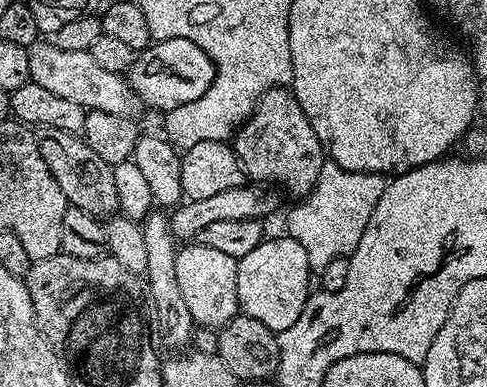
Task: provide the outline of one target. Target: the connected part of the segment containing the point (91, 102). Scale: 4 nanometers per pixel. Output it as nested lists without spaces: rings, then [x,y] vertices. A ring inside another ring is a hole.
[[[52,42],[36,43],[29,50],[28,70],[36,86],[44,86],[44,90],[57,94],[59,98],[80,102],[87,110],[104,110],[104,114],[137,117],[140,111],[138,95],[130,88],[129,79],[112,70],[102,69],[90,51],[60,50],[60,46]]]

